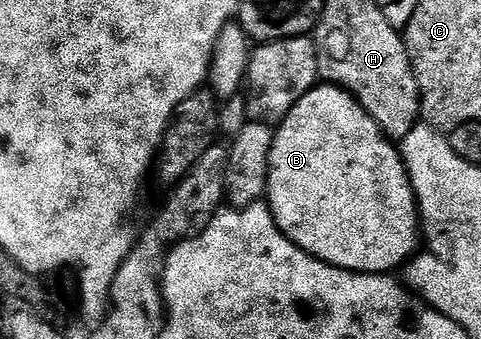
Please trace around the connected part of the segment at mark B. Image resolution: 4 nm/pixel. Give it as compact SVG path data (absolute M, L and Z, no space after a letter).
M319 83L310 89L305 95L298 98L298 102L288 111L282 124L274 129L274 142L270 152L268 163L268 183L266 184L265 200L270 207L270 213L276 219L282 234L296 247L300 247L308 255L320 259L337 269L347 269L353 273L381 273L393 274L393 269L401 270L413 258L420 249L420 218L418 216L418 201L414 198L414 188L410 182L410 176L406 170L406 164L402 162L402 154L399 146L391 141L382 129L364 111L362 104L350 93L337 85Z

